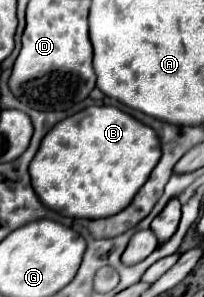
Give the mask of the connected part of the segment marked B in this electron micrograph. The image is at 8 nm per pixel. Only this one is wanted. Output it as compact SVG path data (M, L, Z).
M89 106L65 120L61 120L45 138L31 162L31 184L39 200L69 218L107 218L129 206L137 190L147 182L151 170L161 158L157 134L137 122L133 116L113 106Z

